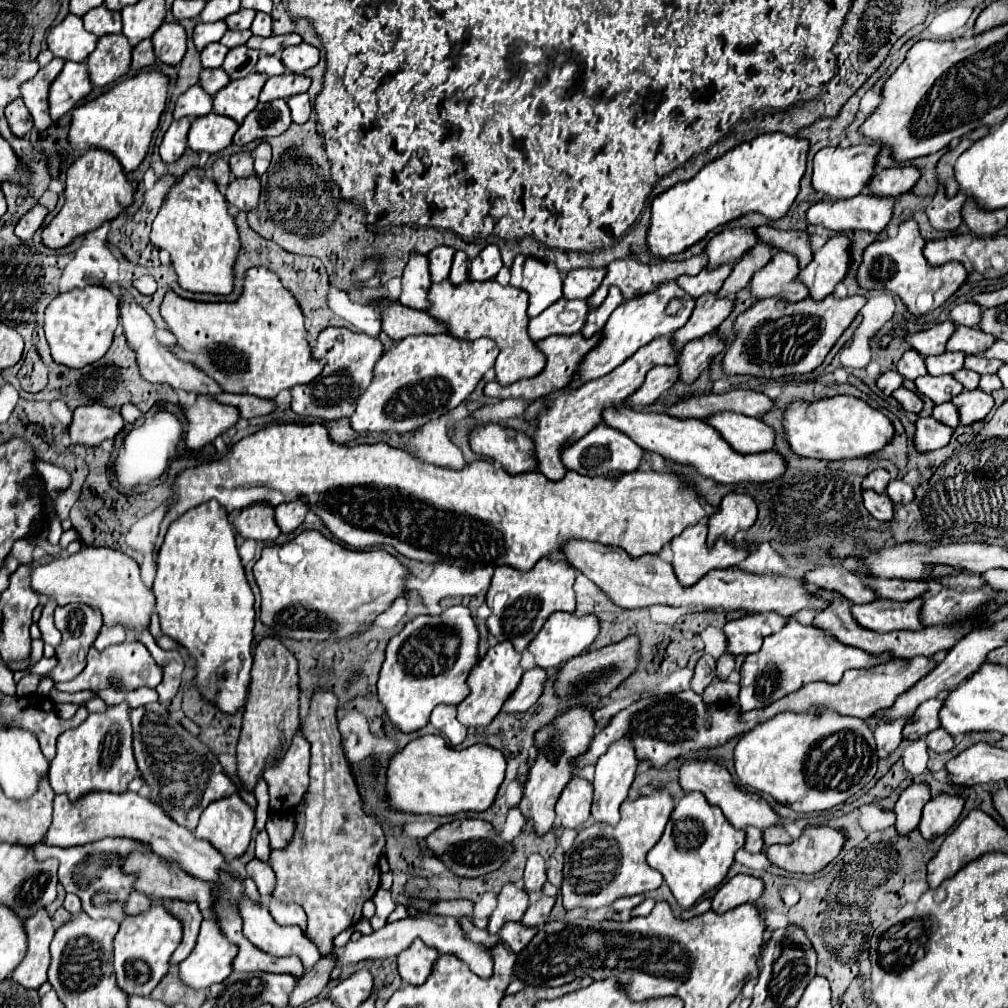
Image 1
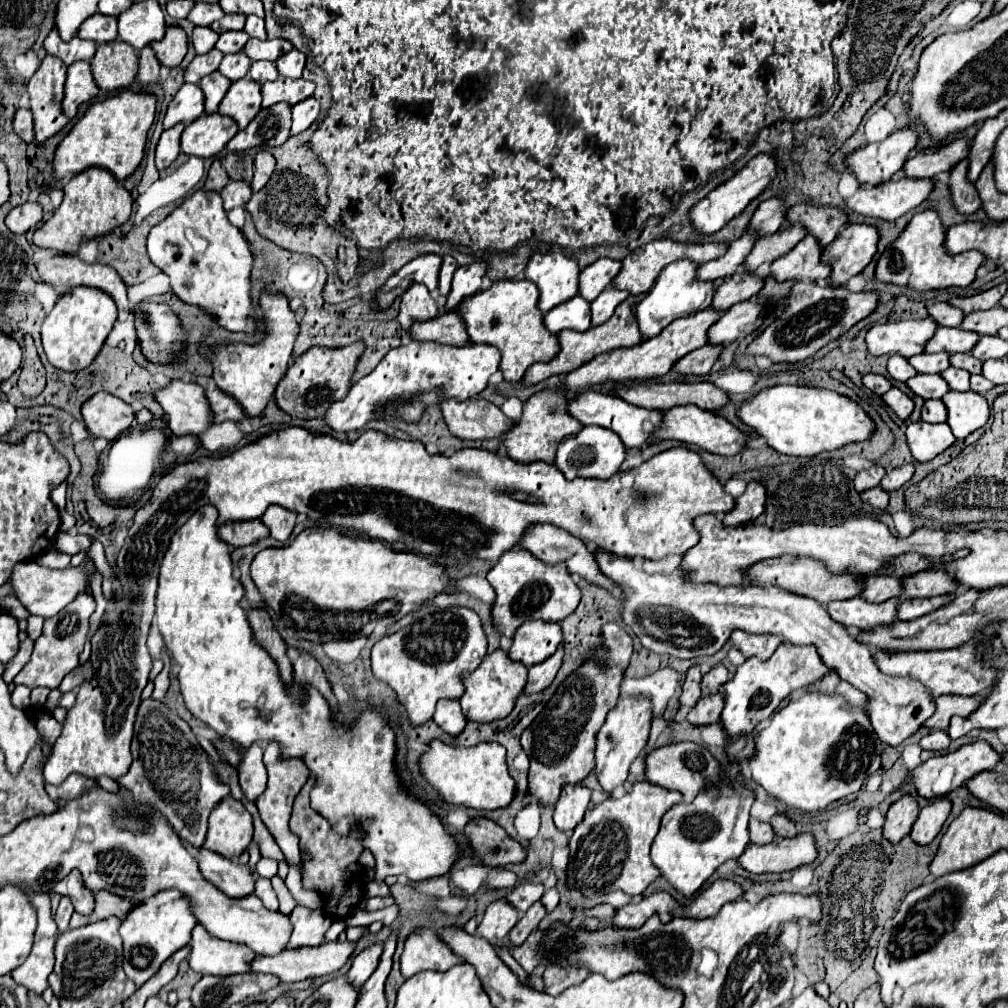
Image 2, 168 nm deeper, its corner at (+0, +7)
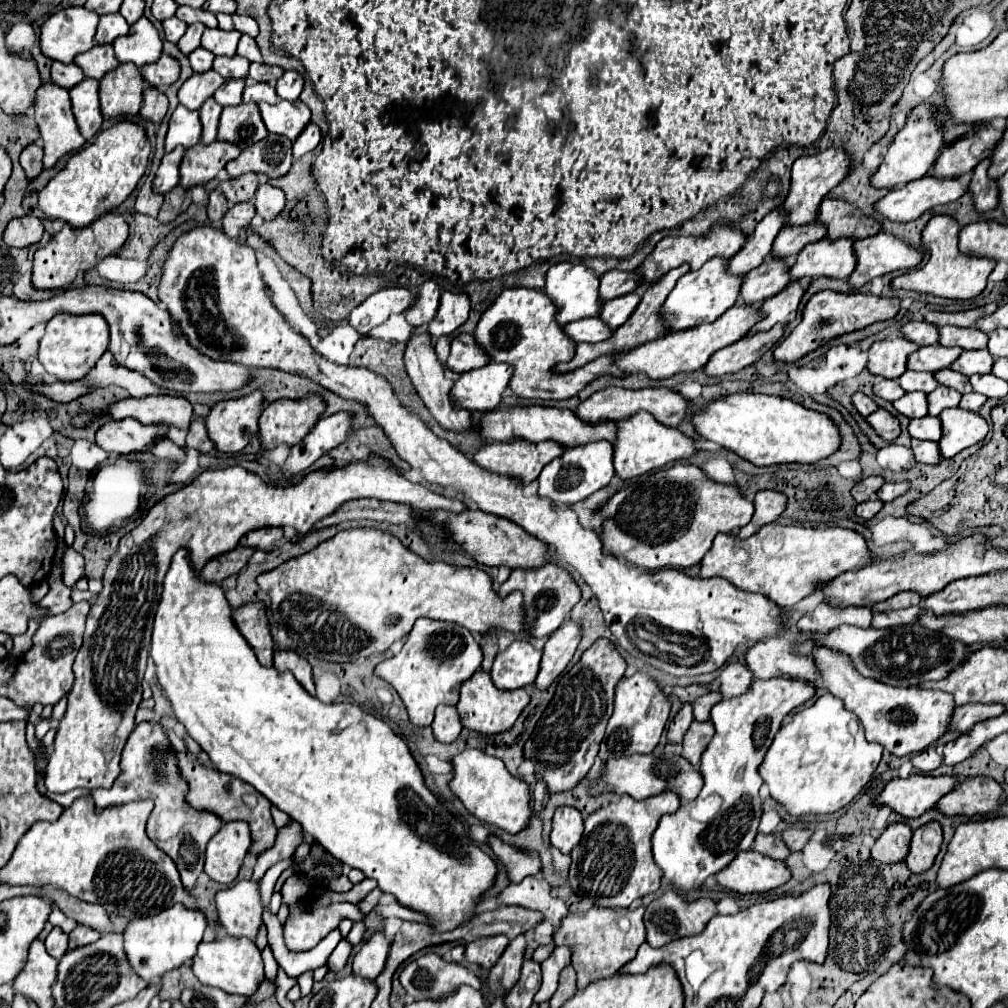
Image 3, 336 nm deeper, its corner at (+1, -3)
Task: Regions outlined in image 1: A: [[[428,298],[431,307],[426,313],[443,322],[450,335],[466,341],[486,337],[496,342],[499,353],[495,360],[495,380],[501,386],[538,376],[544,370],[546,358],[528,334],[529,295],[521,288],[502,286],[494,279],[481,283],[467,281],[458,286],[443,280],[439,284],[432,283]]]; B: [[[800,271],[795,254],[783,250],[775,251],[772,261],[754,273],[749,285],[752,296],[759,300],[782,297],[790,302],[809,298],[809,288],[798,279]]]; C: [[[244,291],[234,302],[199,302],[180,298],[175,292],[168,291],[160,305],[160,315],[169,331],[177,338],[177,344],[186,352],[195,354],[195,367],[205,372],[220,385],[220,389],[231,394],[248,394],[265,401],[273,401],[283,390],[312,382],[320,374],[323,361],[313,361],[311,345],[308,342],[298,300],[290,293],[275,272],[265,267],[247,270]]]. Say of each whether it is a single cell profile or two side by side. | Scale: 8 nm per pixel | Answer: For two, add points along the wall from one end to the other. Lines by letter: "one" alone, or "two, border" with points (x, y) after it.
A: one
B: one
C: one

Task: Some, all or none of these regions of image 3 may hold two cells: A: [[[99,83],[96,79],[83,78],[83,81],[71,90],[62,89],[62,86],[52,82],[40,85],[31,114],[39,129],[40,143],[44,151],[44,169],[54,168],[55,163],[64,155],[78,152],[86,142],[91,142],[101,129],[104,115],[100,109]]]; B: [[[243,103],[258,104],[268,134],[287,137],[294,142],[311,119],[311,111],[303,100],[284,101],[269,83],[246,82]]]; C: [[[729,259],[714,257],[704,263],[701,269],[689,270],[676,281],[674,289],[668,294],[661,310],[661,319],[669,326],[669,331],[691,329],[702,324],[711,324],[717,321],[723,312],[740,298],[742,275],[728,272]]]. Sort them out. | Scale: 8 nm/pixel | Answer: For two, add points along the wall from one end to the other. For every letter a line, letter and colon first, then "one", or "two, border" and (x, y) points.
A: two, border (69, 90), (72, 113), (78, 130), (86, 141)
B: two, border (280, 98), (273, 104), (268, 104), (264, 101), (257, 103)
C: one

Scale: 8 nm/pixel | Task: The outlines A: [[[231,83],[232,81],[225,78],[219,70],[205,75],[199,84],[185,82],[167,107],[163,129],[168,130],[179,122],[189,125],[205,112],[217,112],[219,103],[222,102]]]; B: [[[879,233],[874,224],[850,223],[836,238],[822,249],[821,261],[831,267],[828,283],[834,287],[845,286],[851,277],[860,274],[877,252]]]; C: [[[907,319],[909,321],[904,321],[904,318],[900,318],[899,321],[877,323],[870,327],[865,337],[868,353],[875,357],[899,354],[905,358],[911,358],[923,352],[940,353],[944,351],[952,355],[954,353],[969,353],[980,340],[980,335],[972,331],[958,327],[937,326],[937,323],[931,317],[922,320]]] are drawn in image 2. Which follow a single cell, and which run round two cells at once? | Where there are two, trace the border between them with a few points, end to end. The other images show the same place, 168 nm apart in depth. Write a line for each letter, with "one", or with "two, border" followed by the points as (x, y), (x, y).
A: two, border (199, 84), (198, 86), (204, 97), (205, 111)
B: one
C: two, border (938, 326), (933, 335), (924, 344), (925, 351)

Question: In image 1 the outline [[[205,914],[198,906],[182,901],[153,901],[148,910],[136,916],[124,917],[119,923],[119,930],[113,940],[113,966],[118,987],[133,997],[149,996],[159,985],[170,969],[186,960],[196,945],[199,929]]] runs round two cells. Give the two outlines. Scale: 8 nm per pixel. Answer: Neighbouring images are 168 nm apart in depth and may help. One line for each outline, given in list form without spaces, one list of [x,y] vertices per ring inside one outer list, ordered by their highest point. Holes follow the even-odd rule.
[[[153,901],[148,910],[136,916],[124,917],[119,923],[119,930],[113,940],[113,966],[118,987],[133,997],[149,996],[159,985],[162,978],[170,971],[169,961],[180,945],[183,937],[183,926],[179,918],[162,906],[161,901]]]
[[[161,901],[162,906],[166,908],[173,916],[180,919],[183,926],[183,937],[180,945],[172,954],[169,961],[169,967],[172,969],[180,965],[180,962],[186,960],[196,945],[199,936],[199,929],[205,914],[200,913],[198,906],[193,903],[184,903],[182,901]]]

